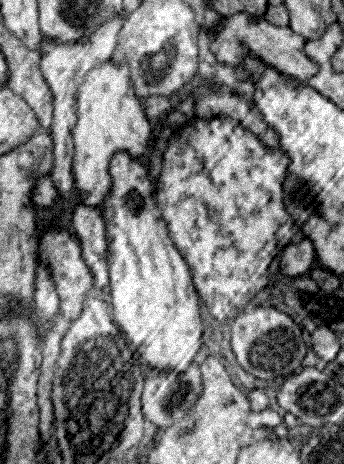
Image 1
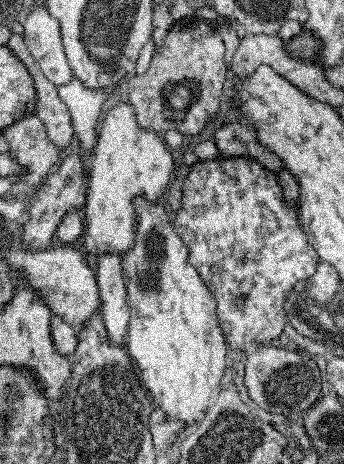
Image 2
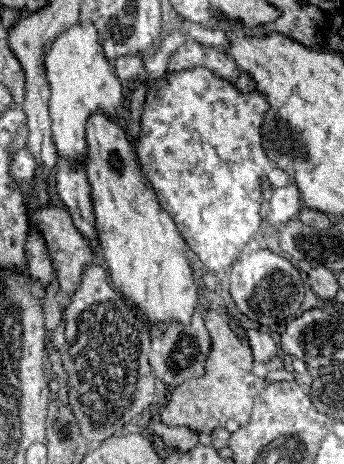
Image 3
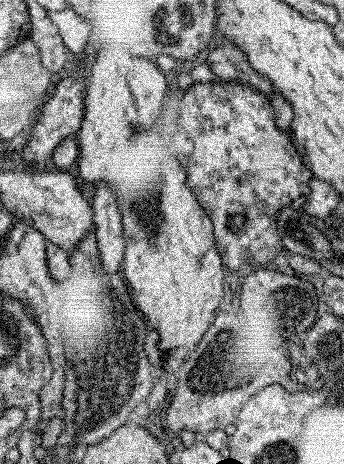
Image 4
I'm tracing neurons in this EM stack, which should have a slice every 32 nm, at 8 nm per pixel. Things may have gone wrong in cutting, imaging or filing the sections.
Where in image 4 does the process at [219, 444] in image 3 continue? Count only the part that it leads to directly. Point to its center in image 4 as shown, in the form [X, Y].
[216, 439]

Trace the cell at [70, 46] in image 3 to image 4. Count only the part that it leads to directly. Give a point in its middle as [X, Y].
[125, 95]

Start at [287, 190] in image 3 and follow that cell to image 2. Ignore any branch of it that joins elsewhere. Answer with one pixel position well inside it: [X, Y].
[321, 287]

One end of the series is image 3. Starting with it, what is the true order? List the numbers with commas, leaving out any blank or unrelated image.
3, 1, 2, 4

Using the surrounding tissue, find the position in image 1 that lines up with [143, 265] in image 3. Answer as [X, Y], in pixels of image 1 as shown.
[148, 303]

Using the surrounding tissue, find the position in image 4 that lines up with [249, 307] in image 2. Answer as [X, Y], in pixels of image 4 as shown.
[245, 229]

